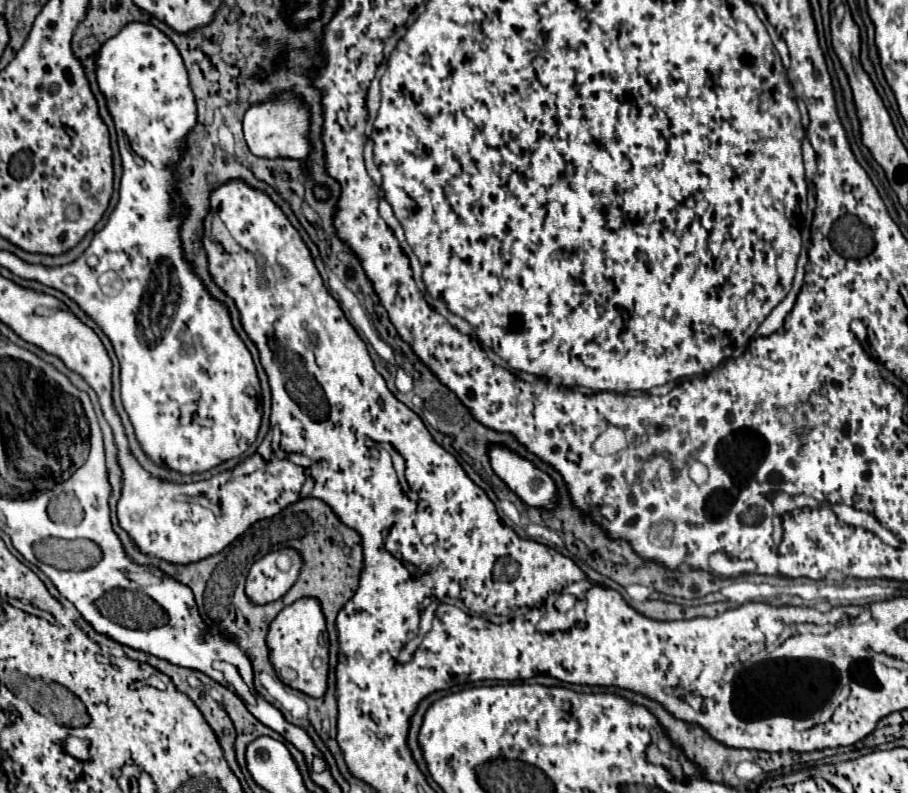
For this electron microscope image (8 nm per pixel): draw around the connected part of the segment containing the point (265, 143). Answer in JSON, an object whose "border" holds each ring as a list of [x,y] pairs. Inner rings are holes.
{"border":[[[286,92],[271,102],[253,104],[247,110],[243,118],[245,140],[251,152],[257,156],[263,156],[263,158],[287,156],[287,158],[305,160],[309,154],[309,117],[308,109],[299,102],[299,98],[291,92]]]}

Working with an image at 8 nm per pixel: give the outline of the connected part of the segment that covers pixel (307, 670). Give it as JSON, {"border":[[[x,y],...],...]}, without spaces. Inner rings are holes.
{"border":[[[299,598],[291,606],[285,606],[271,622],[267,644],[271,650],[273,668],[287,686],[297,688],[311,698],[321,698],[327,692],[329,640],[325,616],[317,598]]]}

